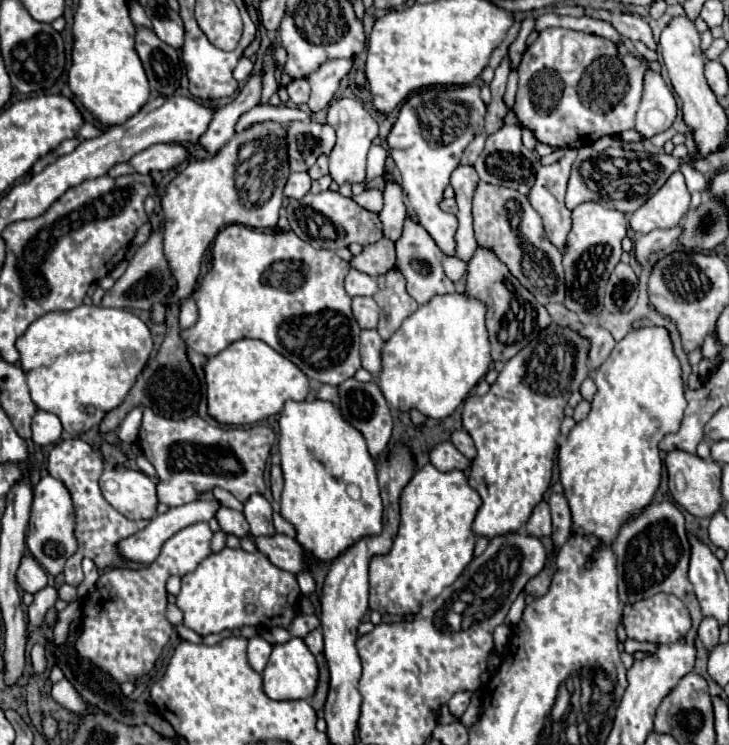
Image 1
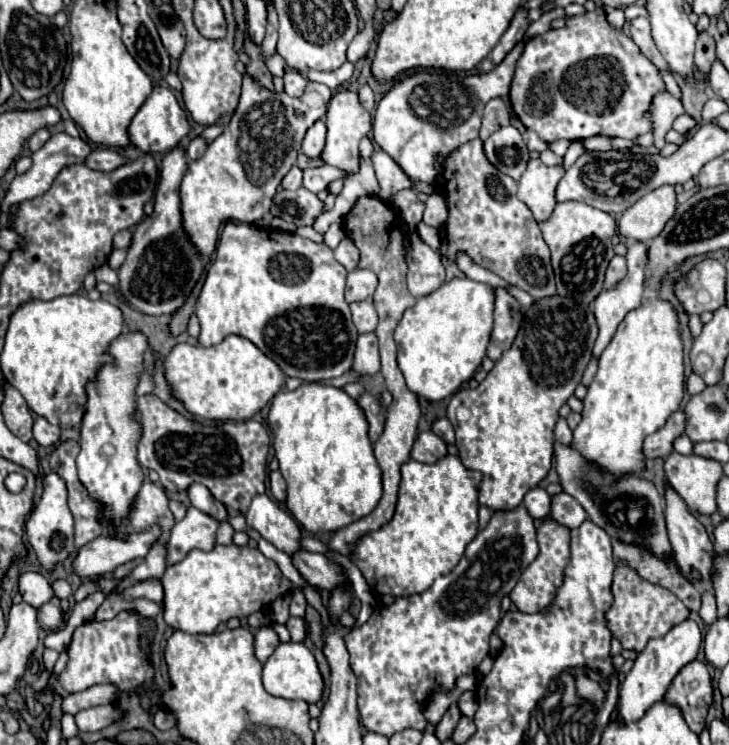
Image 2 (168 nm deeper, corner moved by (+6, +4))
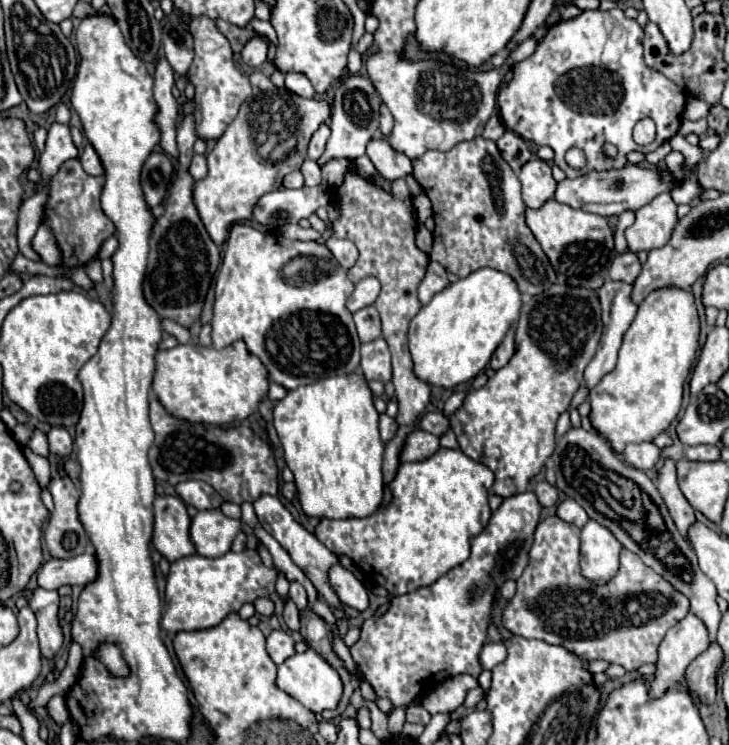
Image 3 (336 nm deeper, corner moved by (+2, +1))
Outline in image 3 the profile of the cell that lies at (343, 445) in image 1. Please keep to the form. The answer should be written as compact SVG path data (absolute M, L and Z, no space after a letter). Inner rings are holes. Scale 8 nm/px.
M361 373L327 377L289 391L273 411L287 467L295 475L299 501L309 517L369 517L383 501L383 449L379 413Z

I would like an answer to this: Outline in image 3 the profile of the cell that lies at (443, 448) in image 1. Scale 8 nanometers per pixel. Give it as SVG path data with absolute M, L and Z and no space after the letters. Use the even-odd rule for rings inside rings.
M413 429L401 447L399 459L401 461L423 461L431 457L439 449L439 437L423 431L423 429Z

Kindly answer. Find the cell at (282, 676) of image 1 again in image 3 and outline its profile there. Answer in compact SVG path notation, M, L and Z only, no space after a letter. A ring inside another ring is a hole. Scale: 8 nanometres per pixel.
M307 649L305 653L297 653L279 665L277 687L289 693L291 697L295 697L313 713L321 713L325 709L337 709L343 697L343 681L339 673L313 649Z

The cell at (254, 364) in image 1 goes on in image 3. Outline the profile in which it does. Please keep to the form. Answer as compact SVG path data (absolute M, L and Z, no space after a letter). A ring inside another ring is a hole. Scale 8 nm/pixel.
M237 341L225 349L201 347L201 345L177 345L173 349L159 349L155 355L157 371L153 377L153 393L167 413L173 417L185 419L189 423L211 423L211 425L229 425L235 421L247 419L265 397L269 387L269 375L263 363L251 355L243 341Z

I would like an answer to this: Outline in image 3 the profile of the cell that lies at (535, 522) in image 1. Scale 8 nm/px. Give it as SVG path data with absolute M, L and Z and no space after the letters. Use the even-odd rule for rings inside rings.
M541 481L535 485L535 493L539 497L539 503L543 507L551 507L551 505L557 505L559 501L559 491L555 489L555 485L547 483L547 481Z

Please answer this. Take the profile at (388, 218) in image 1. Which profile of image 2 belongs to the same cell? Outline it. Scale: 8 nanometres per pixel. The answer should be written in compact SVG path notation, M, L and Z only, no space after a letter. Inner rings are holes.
M375 152L373 154L373 168L375 168L375 174L377 174L377 180L379 180L379 198L387 204L393 204L395 202L395 196L399 190L403 188L413 188L418 193L431 194L433 192L433 186L427 186L424 182L413 183L405 174L403 170L393 162L391 156L387 156L385 152Z

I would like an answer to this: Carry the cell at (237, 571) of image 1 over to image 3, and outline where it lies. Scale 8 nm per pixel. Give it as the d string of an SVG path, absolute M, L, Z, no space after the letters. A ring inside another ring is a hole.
M245 549L241 553L229 551L223 557L207 559L201 555L181 557L171 563L165 589L165 613L161 627L165 631L197 631L219 625L231 611L253 603L257 597L269 597L275 591L277 571L263 565L257 551Z

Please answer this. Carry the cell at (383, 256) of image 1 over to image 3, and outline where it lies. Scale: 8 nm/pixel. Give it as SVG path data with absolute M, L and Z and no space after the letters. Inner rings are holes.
M329 237L325 245L327 245L327 247L329 247L329 251L333 253L333 257L339 261L339 265L341 265L341 267L345 267L345 269L353 267L353 263L355 263L355 261L357 261L357 257L359 257L357 247L355 247L351 241L347 241L347 239Z

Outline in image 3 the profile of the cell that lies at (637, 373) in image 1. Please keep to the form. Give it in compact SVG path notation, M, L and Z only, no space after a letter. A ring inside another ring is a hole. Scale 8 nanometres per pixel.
M679 287L651 291L639 305L629 325L619 361L601 383L591 389L591 423L621 453L627 443L651 441L677 417L683 399L683 385L699 349L699 313L693 293Z

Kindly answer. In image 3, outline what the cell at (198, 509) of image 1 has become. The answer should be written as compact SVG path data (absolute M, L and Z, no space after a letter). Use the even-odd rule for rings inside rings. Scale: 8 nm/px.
M83 553L71 559L51 559L37 573L37 585L43 589L59 589L63 585L79 585L95 581L97 561L95 555Z

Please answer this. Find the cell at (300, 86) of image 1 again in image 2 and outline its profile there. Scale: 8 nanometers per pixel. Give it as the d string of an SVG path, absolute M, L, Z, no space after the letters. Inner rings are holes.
M287 68L283 80L285 80L285 92L289 96L301 96L303 90L305 90L305 86L307 86L307 80L297 70L289 70Z

